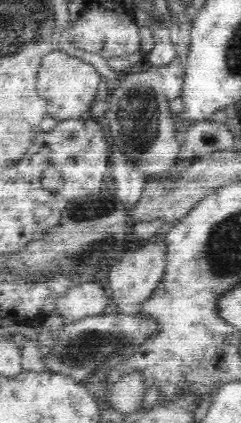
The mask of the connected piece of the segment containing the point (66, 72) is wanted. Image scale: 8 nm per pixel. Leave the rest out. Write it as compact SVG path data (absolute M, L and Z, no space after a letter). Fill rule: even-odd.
M58 50L49 53L43 59L37 75L36 87L39 95L49 101L49 107L53 107L49 109L51 111L49 116L61 122L88 116L90 108L95 103L100 81L101 76L92 64Z

